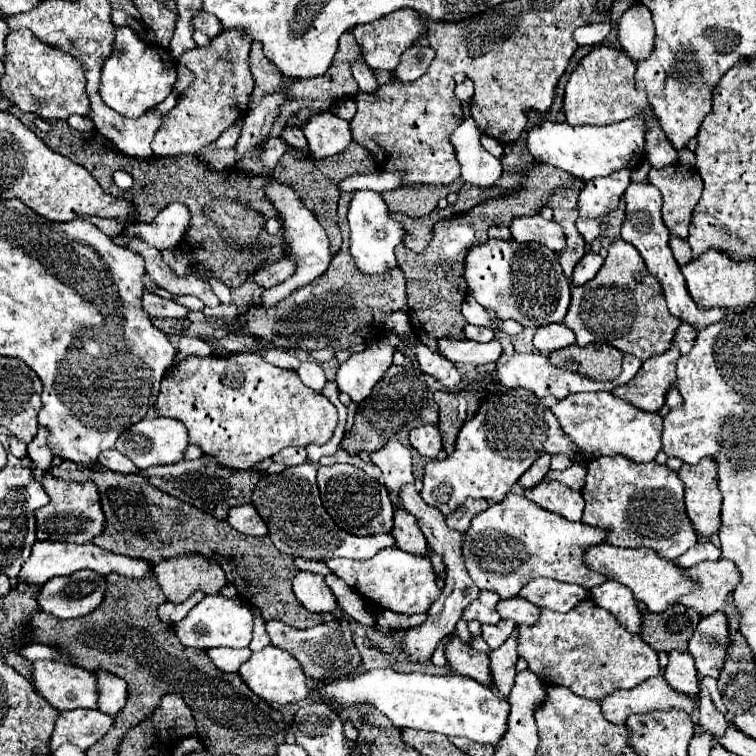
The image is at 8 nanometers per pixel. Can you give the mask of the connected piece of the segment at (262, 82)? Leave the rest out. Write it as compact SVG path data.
M252 43L250 71L254 75L254 85L258 85L258 89L260 89L260 99L250 99L250 107L260 103L264 95L280 91L284 87L284 75L278 71L278 67L274 67L274 63L270 63L266 59L260 43Z

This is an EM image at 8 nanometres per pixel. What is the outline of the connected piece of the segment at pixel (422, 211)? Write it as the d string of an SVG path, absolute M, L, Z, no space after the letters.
M456 179L448 187L434 187L434 185L408 185L390 193L384 193L384 201L388 203L390 211L400 211L410 217L422 217L436 209L438 201L446 197L450 191L458 191L462 187L462 179Z

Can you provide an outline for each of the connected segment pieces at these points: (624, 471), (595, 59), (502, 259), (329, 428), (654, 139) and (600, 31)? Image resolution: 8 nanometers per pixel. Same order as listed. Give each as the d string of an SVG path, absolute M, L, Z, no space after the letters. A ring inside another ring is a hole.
M624 455L612 457L598 457L588 463L586 485L582 489L582 497L586 499L586 511L582 521L594 527L608 529L608 543L618 547L650 547L658 551L660 557L674 561L682 553L686 553L692 545L698 543L698 535L690 525L684 507L684 483L680 481L678 473L672 471L668 465L660 465L656 461L650 463L630 463Z
M598 47L590 51L572 71L566 89L564 89L564 115L568 125L610 125L612 121L622 121L628 117L634 117L638 111L648 111L648 101L644 93L638 93L634 89L634 71L636 65L624 55L624 51L618 51L614 47Z
M494 241L472 247L466 257L468 293L482 305L490 307L502 319L514 319L524 327L542 327L560 323L570 305L570 283L562 273L558 255L538 243Z
M246 353L228 357L188 357L164 375L156 409L162 417L182 421L188 429L190 443L202 447L204 453L214 455L220 463L232 469L250 469L254 463L272 457L290 445L324 445L338 423L336 407L322 393L306 387L294 369L280 369L266 363L262 357Z
M652 119L648 121L648 133L646 133L646 159L656 169L662 169L662 167L678 161L676 149L668 143L666 133Z
M604 21L604 23L596 23L596 25L584 25L578 29L584 31L584 41L576 41L576 43L600 45L608 37L608 33L612 31L612 25L610 25L610 21Z

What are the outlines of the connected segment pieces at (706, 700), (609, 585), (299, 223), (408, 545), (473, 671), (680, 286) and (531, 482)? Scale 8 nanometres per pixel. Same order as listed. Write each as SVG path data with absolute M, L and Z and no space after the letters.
M700 689L700 707L698 707L698 723L704 731L712 733L712 735L722 735L722 731L726 731L726 727L730 725L728 719L718 713L718 709L714 707L710 695L706 689Z
M606 581L590 589L590 597L598 606L616 615L618 622L633 634L640 635L642 618L632 591L618 581Z
M268 173L268 177L272 179L272 183L266 187L266 195L272 199L272 203L276 205L278 213L280 213L282 219L284 219L284 231L286 231L286 233L284 233L284 239L286 239L286 243L288 243L288 255L296 257L296 273L294 273L290 279L286 279L284 283L266 289L264 295L262 295L261 304L264 305L264 307L276 307L276 305L278 305L284 297L288 297L294 289L298 289L298 287L302 287L302 285L308 285L310 281L314 281L316 277L320 277L320 275L328 269L332 255L330 255L330 241L328 241L328 235L326 235L326 231L320 227L318 219L312 215L312 211L308 211L308 209L302 205L302 201L298 199L298 195L296 195L290 187L284 187L284 185L276 183L270 173Z
M402 507L394 511L394 529L392 529L392 537L396 539L396 545L404 551L410 553L426 553L426 537L422 535L418 521L404 511Z
M454 635L446 647L446 659L456 673L470 677L482 683L484 687L494 689L494 683L490 683L490 667L488 667L490 659L486 653L480 653L468 645L462 645L460 639Z
M648 181L646 183L630 183L630 187L626 189L624 197L626 197L626 219L622 223L622 239L632 243L640 251L642 259L646 261L648 271L664 287L664 295L666 295L670 313L680 317L682 321L692 323L698 331L704 329L710 323L722 321L726 317L726 309L722 309L722 307L702 309L702 307L698 307L694 303L694 299L690 299L690 293L686 291L684 277L680 273L680 267L678 267L676 259L672 257L672 251L670 251L670 245L668 245L670 231L662 223L662 213L660 213L660 209L662 209L662 195L660 195L660 191L654 185L650 185Z
M542 455L538 461L534 461L530 471L526 471L522 475L522 479L518 479L518 483L522 487L534 487L534 485L538 485L544 479L546 471L550 471L550 461L552 461L552 455Z

